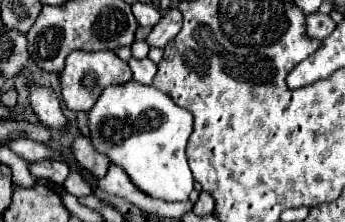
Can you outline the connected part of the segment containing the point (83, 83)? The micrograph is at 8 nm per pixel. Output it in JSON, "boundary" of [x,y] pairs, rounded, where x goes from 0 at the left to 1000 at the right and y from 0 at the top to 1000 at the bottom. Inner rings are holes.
{"boundary":[[[287,225],[287,234],[206,234],[200,270],[188,279],[183,333],[177,333],[177,432],[183,459],[200,495],[212,505],[252,505],[270,486],[270,468],[281,459],[281,441],[293,432],[299,396],[310,396],[316,378],[362,378],[386,351],[380,306],[362,270],[351,270],[345,252],[333,252],[333,234],[322,225]]]}

